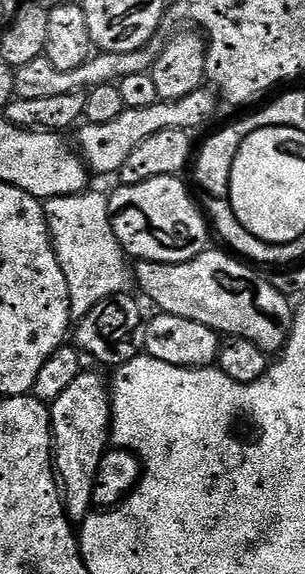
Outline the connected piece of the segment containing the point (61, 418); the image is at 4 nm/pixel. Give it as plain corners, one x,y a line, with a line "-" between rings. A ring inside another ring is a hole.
81,372
78,380
50,403
52,416
52,457
62,491
64,511
73,524
85,522
93,513
92,497
99,465
110,449
112,396
109,383
100,374

